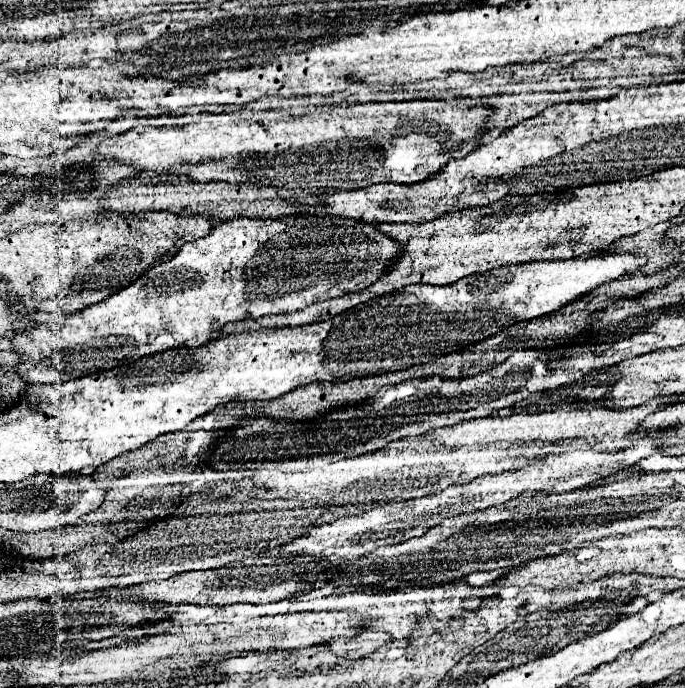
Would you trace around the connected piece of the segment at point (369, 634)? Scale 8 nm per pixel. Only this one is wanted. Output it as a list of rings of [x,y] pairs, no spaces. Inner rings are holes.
[[[363,631],[355,639],[333,639],[333,641],[329,641],[327,647],[331,653],[335,653],[339,657],[363,659],[363,657],[369,657],[371,653],[375,653],[381,645],[385,645],[389,641],[391,641],[391,637],[383,631]]]

